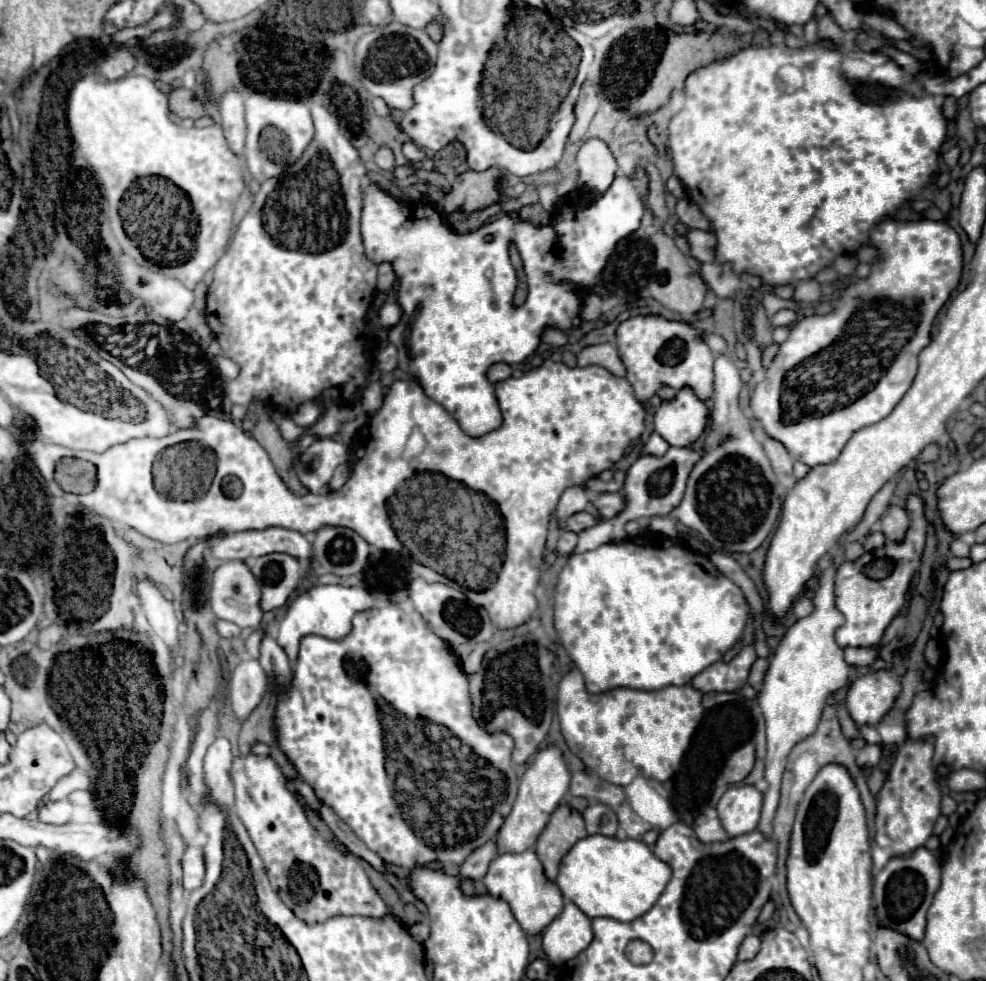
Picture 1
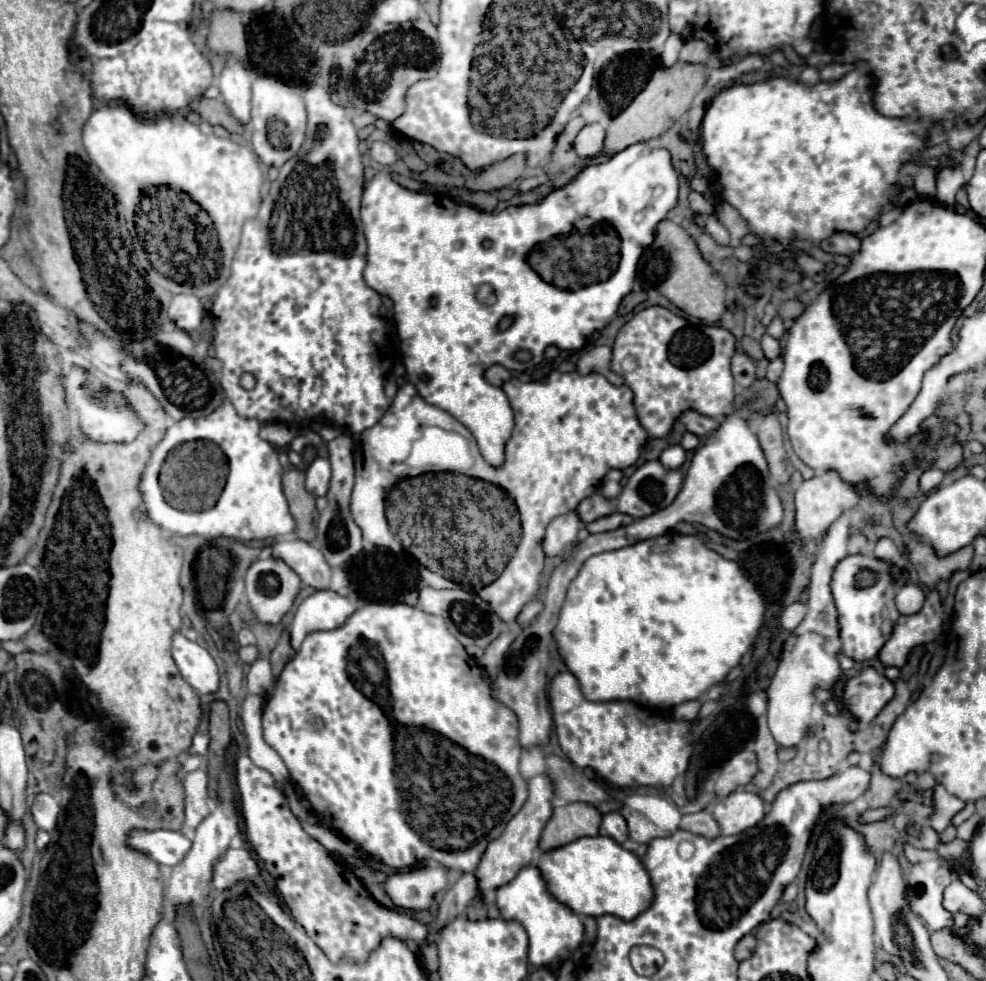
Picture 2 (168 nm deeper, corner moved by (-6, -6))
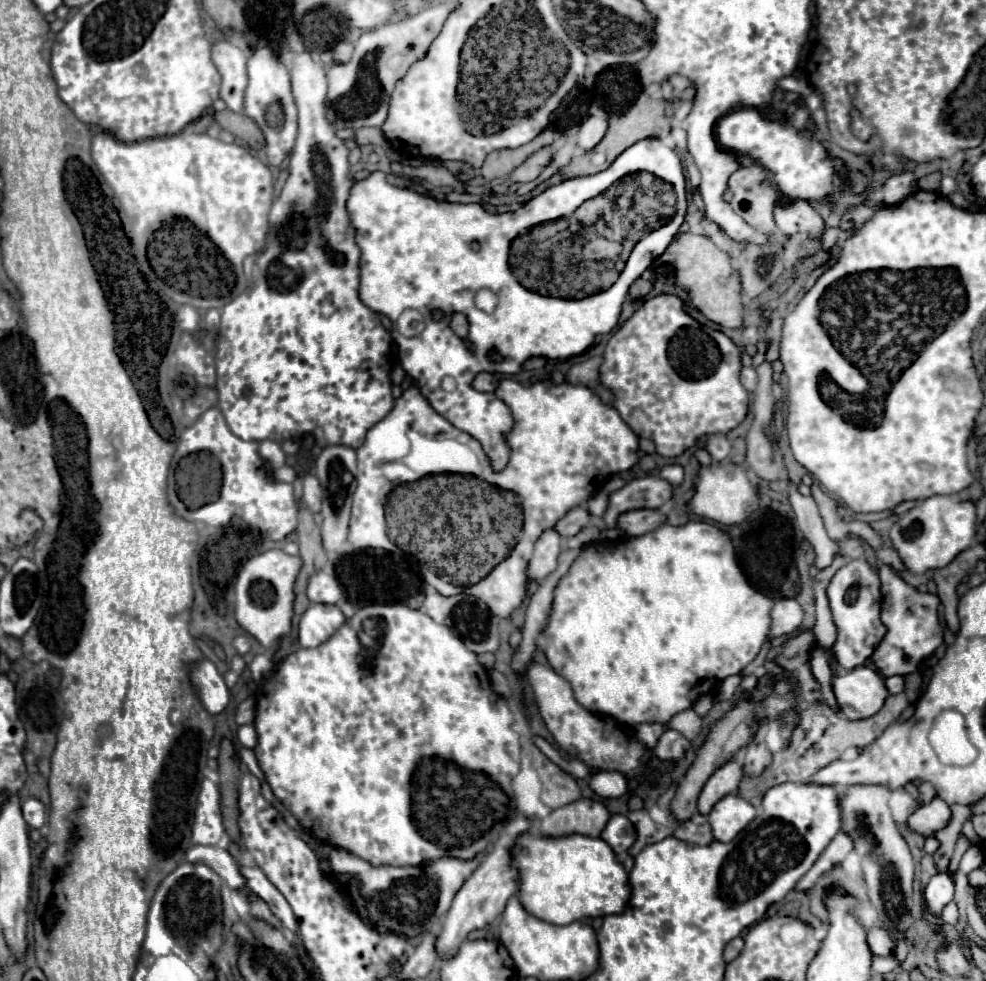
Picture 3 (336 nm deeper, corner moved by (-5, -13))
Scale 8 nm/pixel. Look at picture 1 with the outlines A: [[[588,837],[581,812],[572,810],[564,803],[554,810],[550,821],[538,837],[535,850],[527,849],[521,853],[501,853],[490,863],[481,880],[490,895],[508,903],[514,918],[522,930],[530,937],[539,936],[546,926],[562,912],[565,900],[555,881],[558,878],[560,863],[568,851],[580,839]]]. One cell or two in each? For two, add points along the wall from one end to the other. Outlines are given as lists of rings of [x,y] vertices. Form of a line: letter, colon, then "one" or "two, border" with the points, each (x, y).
A: two, border (535, 850), (534, 852), (541, 863), (543, 873), (554, 882)

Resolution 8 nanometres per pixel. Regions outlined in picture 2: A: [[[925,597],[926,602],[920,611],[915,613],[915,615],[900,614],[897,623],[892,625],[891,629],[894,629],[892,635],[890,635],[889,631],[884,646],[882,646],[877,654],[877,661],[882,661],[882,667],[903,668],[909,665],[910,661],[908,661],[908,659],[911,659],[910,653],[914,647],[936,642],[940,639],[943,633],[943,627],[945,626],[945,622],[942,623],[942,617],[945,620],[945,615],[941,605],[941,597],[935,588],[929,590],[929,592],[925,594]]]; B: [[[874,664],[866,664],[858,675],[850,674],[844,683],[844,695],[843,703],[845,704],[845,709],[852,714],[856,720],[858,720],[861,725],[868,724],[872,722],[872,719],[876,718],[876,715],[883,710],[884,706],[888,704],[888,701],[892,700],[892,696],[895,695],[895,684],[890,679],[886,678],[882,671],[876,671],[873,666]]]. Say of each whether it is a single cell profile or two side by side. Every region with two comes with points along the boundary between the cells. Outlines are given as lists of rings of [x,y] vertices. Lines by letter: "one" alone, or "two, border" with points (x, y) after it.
A: one
B: one

